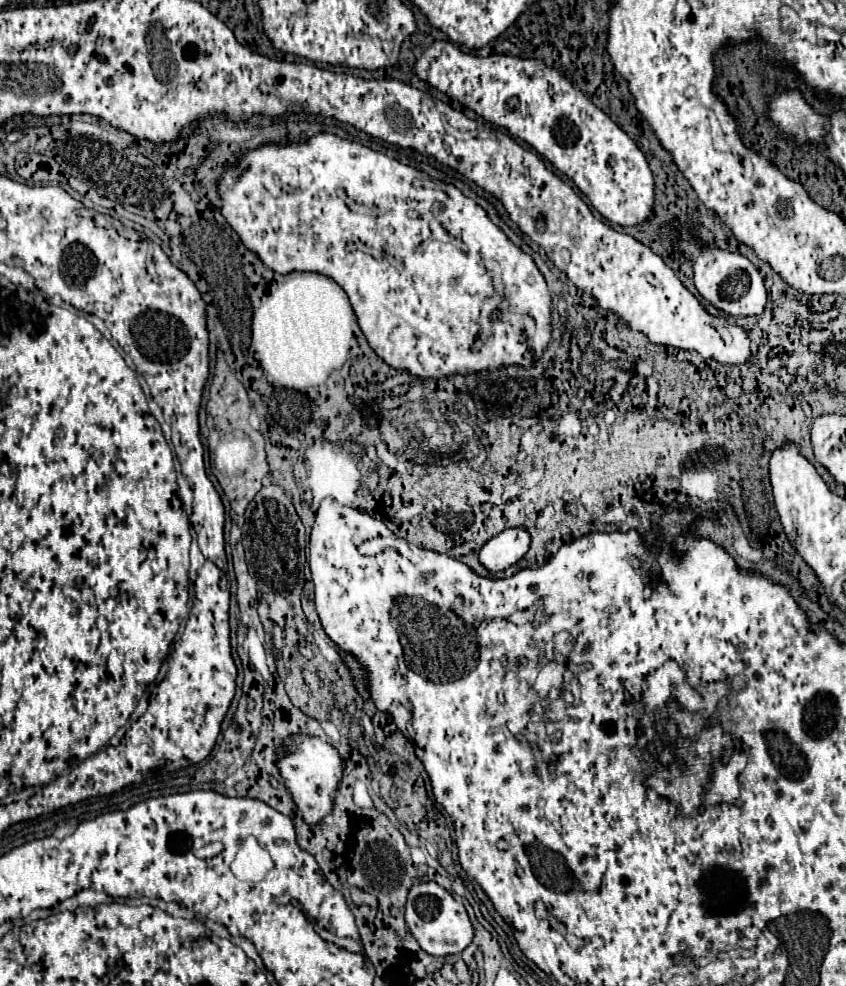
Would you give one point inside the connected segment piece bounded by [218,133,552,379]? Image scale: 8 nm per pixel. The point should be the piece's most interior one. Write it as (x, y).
(327, 205)

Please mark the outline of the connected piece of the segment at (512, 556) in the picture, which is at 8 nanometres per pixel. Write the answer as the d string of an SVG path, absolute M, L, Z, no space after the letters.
M514 527L492 537L480 547L478 561L492 573L504 571L516 561L520 561L530 547L530 535L526 529Z

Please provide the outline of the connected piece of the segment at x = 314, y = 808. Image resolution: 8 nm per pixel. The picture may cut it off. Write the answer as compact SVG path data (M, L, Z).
M294 737L292 747L294 753L280 759L280 771L284 775L288 791L292 793L294 803L302 811L304 821L318 823L324 815L328 815L328 811L332 811L330 795L338 789L338 781L342 777L342 757L330 743L318 737Z

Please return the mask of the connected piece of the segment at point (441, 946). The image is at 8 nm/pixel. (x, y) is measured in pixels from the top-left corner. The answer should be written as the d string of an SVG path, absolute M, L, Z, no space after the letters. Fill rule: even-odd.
M434 881L418 883L408 889L406 925L418 945L430 955L456 955L464 951L474 937L474 929L470 925L464 905Z

